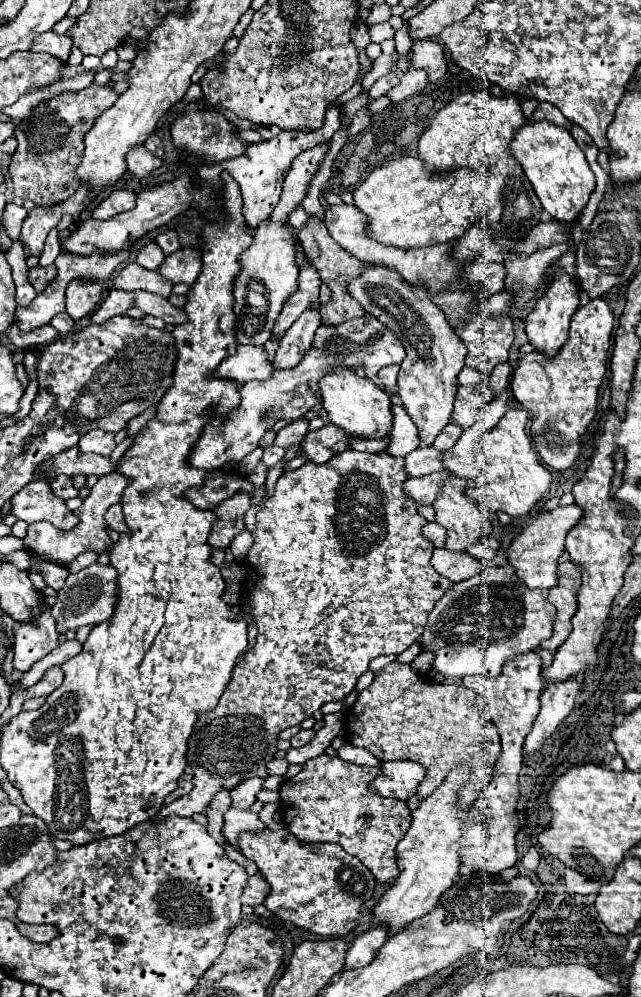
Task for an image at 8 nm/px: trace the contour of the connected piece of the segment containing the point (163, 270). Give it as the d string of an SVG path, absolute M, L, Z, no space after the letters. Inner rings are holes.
M179 249L167 255L165 263L157 269L165 279L173 283L195 283L201 273L201 251L197 249Z

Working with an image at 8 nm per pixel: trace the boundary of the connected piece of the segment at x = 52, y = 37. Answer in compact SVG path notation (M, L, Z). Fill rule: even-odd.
M47 31L33 39L33 45L29 47L29 51L31 53L49 53L57 57L59 61L67 61L71 47L73 47L73 39L69 35L57 35L53 31Z

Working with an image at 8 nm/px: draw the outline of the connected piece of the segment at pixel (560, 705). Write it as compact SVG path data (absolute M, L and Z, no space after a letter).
M577 679L563 681L561 685L559 683L551 685L549 689L543 691L541 711L523 745L525 757L531 757L535 751L539 751L543 743L555 733L557 725L571 713L579 691L581 691L581 683L577 683Z

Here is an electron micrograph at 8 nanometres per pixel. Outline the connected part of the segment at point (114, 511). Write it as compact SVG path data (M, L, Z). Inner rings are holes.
M115 503L107 509L105 513L105 521L109 525L109 529L117 531L117 533L129 533L129 527L125 525L125 519L123 519L123 511L121 511L121 503Z

